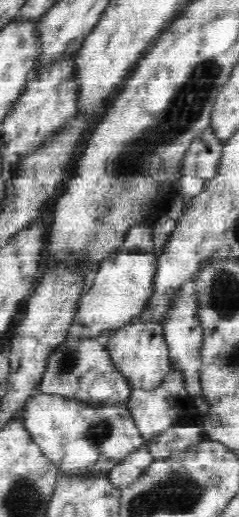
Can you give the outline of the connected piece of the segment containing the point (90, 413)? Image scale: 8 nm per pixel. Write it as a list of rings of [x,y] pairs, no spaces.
[[[36,393],[27,401],[23,418],[32,439],[43,449],[43,454],[54,463],[60,463],[60,459],[64,457],[62,447],[66,443],[72,443],[76,439],[98,443],[102,457],[96,465],[92,465],[92,473],[100,473],[100,476],[108,476],[144,443],[135,418],[126,402],[122,401],[96,402],[90,405],[71,398]]]

